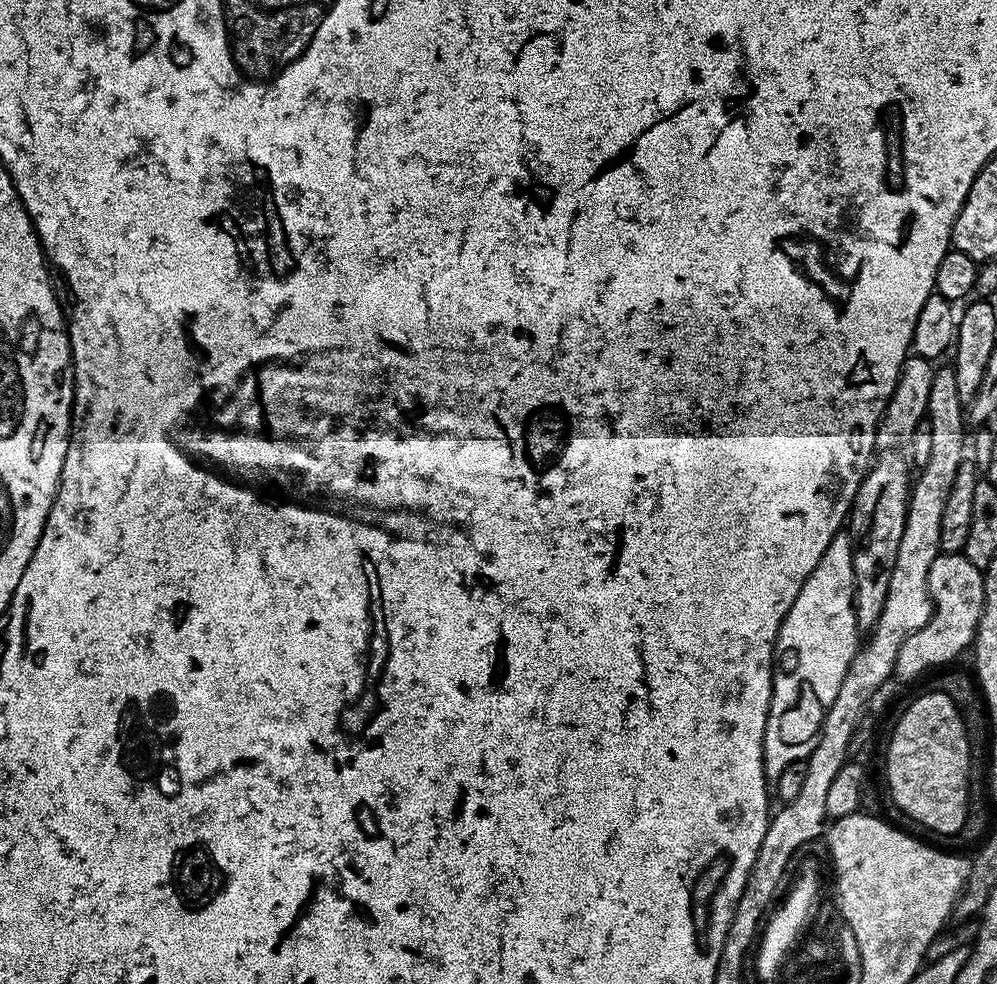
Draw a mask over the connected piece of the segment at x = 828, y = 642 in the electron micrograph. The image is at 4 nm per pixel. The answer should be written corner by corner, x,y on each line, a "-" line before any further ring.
841,530
830,546
826,546
822,558
818,558
818,566
814,566
810,578
806,578
802,590
798,590
798,598
794,598
794,606
790,606
776,635
772,704
764,731
764,775
769,781
775,782
790,762
807,761
820,735
826,710
830,710
830,702
838,698
838,686
842,686
842,678
846,678
848,667
856,657
857,647
856,611
852,609
852,538

